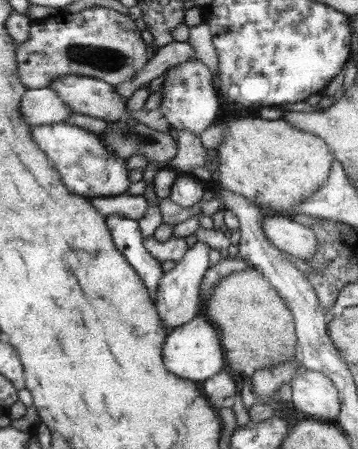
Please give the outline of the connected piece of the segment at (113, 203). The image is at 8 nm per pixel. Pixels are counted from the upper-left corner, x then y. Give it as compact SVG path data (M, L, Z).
M131 192L111 197L94 197L90 200L104 216L120 215L135 221L140 220L150 208L143 194Z

